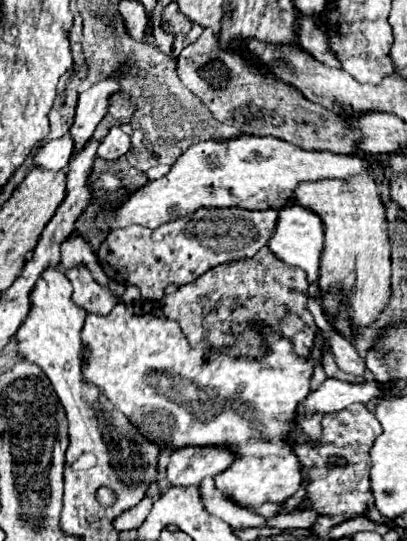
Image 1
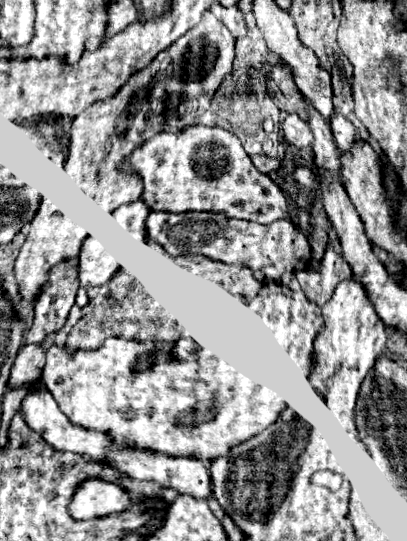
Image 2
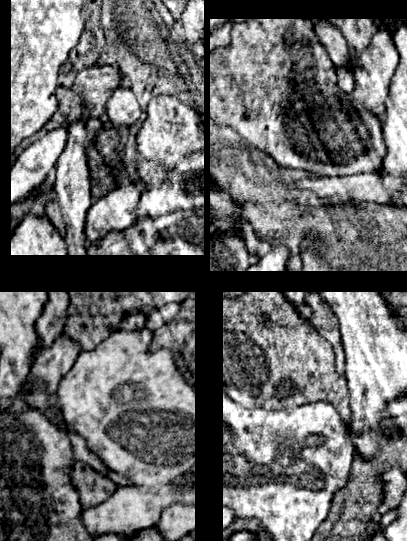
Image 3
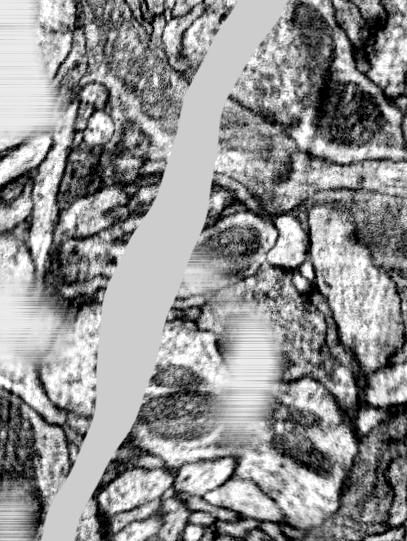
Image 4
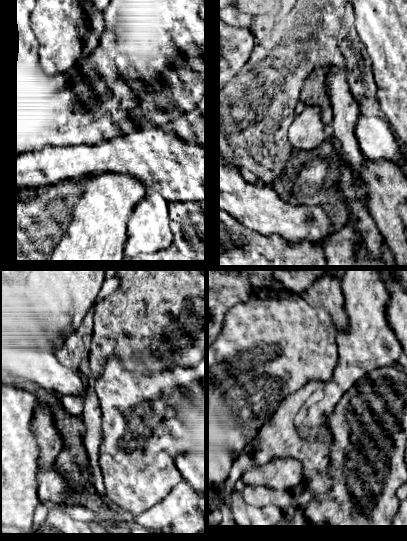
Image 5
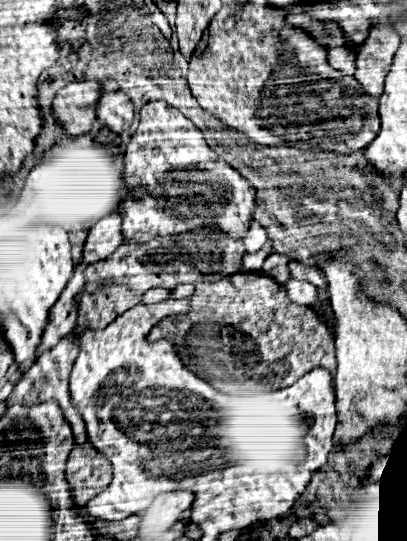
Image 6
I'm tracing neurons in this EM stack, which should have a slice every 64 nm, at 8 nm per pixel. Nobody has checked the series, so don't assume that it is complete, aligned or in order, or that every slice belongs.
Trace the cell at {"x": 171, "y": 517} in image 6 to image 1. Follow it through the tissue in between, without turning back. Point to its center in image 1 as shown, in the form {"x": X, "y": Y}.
{"x": 185, "y": 467}

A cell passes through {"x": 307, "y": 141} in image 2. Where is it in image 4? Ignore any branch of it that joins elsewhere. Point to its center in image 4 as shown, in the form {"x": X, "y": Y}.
{"x": 99, "y": 130}

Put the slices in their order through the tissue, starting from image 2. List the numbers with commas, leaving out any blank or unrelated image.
2, 1, 5, 4, 3, 6

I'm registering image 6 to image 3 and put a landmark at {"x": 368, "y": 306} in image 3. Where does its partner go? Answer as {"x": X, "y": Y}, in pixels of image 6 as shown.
{"x": 356, "y": 274}

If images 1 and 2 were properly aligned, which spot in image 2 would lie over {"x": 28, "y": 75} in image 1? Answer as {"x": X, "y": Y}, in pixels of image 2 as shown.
{"x": 376, "y": 54}

